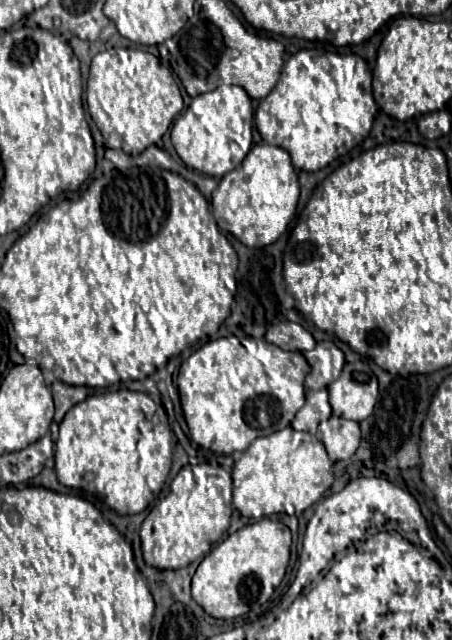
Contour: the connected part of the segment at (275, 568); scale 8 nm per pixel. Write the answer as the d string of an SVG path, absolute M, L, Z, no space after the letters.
M263 518L239 528L217 544L199 564L191 582L192 598L213 618L237 618L265 604L281 584L291 550L291 530L277 520Z

